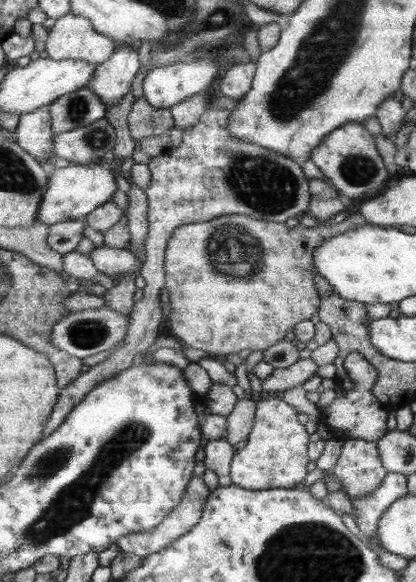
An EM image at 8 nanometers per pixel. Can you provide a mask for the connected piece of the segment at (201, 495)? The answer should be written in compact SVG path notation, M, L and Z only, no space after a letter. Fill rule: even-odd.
M192 476L190 481L188 481L188 487L186 487L186 491L182 495L180 504L175 506L173 511L156 528L146 532L129 532L129 534L121 536L116 544L120 547L121 551L136 554L136 556L140 556L143 559L149 554L161 552L165 548L168 548L175 540L178 540L183 534L189 533L190 529L198 524L210 492L202 477Z

